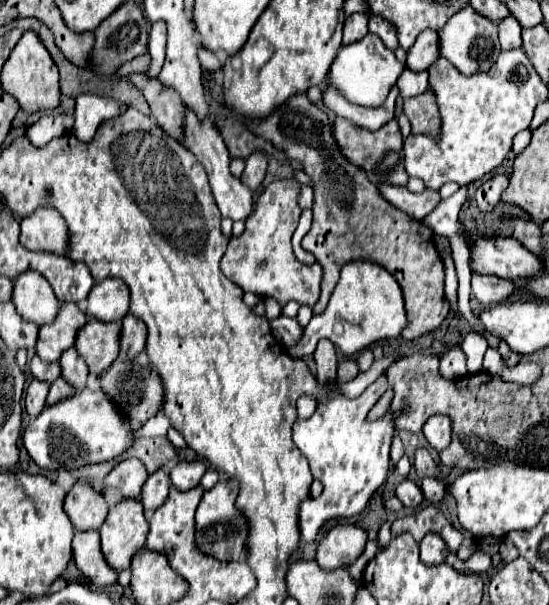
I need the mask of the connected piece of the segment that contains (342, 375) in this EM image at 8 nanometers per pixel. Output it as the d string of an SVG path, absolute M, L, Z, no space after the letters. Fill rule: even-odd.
M344 360L338 364L338 382L348 382L358 374L358 366L354 360Z

